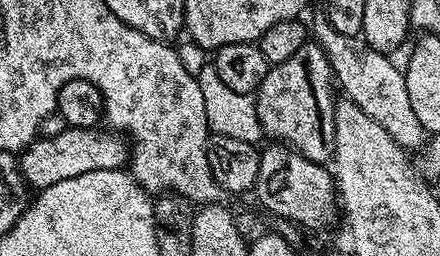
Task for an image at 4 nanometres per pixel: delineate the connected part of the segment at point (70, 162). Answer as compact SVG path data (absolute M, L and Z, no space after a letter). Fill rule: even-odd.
M65 126L57 135L37 137L19 152L18 162L24 182L32 189L58 185L58 181L70 181L82 173L94 173L98 169L121 170L129 162L130 147L117 132L96 127Z

